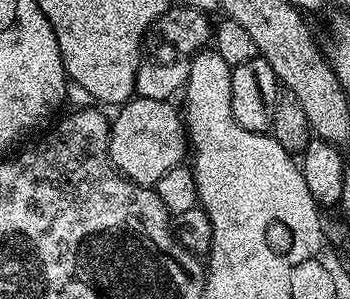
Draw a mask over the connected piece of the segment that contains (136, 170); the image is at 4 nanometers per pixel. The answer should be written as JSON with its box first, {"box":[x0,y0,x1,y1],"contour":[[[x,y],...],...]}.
{"box":[109,96,187,186],"contour":[[[137,96],[116,109],[109,126],[109,164],[131,182],[156,186],[167,170],[178,167],[187,156],[185,121],[178,105],[168,100]]]}

